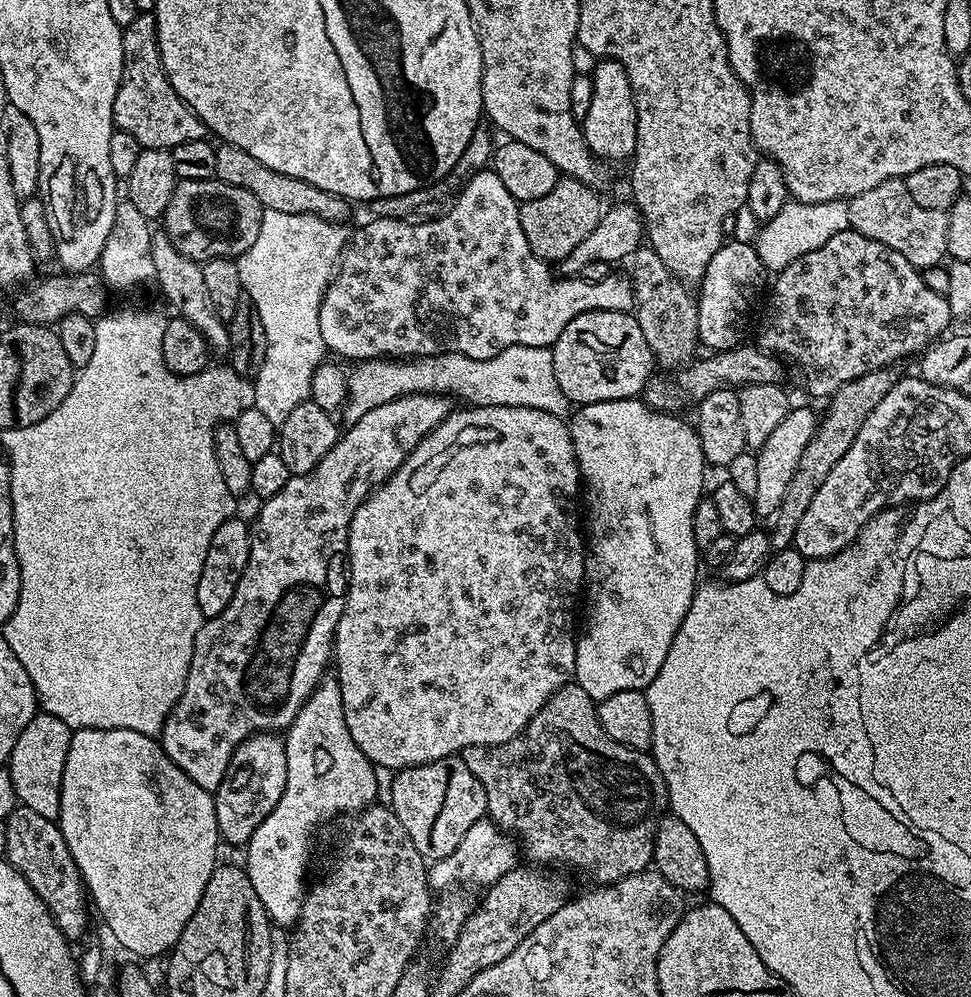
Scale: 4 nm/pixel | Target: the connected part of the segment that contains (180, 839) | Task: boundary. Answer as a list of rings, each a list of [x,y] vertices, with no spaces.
[[[78,728],[72,733],[72,741],[70,742],[70,750],[66,756],[65,769],[62,772],[61,782],[61,810],[58,819],[60,829],[62,830],[62,838],[66,838],[66,846],[70,846],[70,854],[74,858],[74,862],[78,866],[80,876],[84,880],[84,887],[90,897],[91,903],[100,911],[100,916],[104,919],[106,927],[112,931],[112,936],[125,948],[128,952],[133,952],[133,957],[138,956],[160,956],[171,953],[172,948],[178,942],[178,938],[182,938],[182,930],[186,930],[186,922],[190,922],[190,918],[194,918],[194,910],[198,910],[198,902],[202,902],[202,890],[206,890],[206,882],[210,882],[210,874],[216,869],[218,857],[216,851],[222,848],[220,831],[218,830],[218,818],[216,817],[216,797],[213,793],[207,792],[202,786],[198,786],[198,782],[194,782],[183,772],[174,761],[168,757],[166,750],[161,746],[159,739],[147,736],[146,734],[138,734],[138,730],[130,730],[129,728],[111,728],[110,730],[98,730],[97,728]]]

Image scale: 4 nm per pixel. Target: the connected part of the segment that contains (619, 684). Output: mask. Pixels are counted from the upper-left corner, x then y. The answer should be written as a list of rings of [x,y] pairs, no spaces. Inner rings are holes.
[[[643,399],[633,402],[613,402],[611,404],[586,404],[579,409],[576,417],[570,420],[574,454],[580,467],[580,478],[583,491],[588,496],[588,516],[586,512],[586,555],[584,558],[584,583],[586,600],[588,596],[588,617],[583,617],[582,627],[576,638],[576,675],[575,683],[590,694],[594,701],[610,698],[610,694],[618,694],[618,690],[647,690],[650,682],[662,670],[664,656],[670,654],[670,642],[674,642],[678,626],[682,626],[682,618],[686,618],[686,610],[690,610],[690,602],[698,587],[696,567],[700,564],[698,545],[694,538],[694,510],[699,506],[704,492],[704,468],[706,461],[702,454],[700,439],[695,427],[684,420],[672,420],[667,412],[658,412],[648,407]]]

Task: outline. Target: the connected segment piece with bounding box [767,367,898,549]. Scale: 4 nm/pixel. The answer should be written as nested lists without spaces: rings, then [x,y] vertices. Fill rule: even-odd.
[[[895,367],[879,368],[870,374],[862,374],[862,378],[854,378],[854,382],[846,382],[827,401],[828,409],[825,410],[824,416],[819,417],[816,425],[816,433],[810,438],[806,450],[802,450],[802,458],[798,458],[798,470],[794,470],[794,478],[790,478],[790,486],[786,486],[786,495],[783,496],[782,502],[778,502],[778,510],[774,510],[770,517],[772,528],[767,529],[768,537],[772,543],[772,548],[789,547],[798,530],[798,522],[802,522],[802,514],[806,514],[806,509],[810,506],[818,486],[826,482],[826,474],[834,470],[834,462],[850,450],[850,442],[858,438],[858,430],[862,422],[890,394],[892,387],[896,385],[898,373]]]

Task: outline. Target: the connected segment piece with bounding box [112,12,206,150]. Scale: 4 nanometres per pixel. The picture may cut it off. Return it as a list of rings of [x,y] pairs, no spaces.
[[[137,12],[134,22],[123,25],[122,31],[124,69],[118,94],[114,98],[113,125],[121,132],[134,134],[141,148],[171,150],[182,142],[205,139],[203,122],[193,114],[190,106],[186,106],[186,102],[182,102],[182,98],[178,98],[174,86],[170,86],[166,78],[158,50],[155,15],[152,12]]]

